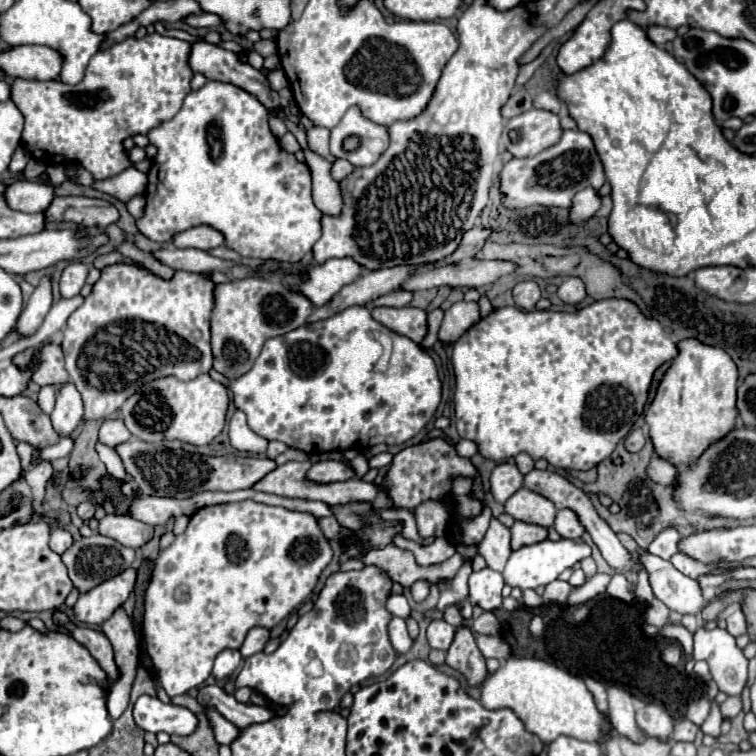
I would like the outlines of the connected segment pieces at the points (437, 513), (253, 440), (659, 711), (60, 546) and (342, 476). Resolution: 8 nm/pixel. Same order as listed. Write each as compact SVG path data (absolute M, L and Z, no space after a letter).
M425 502L415 510L415 520L421 538L437 538L445 534L451 508L445 502Z
M237 410L229 422L229 440L241 452L253 452L253 454L267 452L267 440L263 436L255 434L247 426L247 418L241 410Z
M657 704L643 706L637 712L637 724L647 736L657 738L659 742L671 740L671 734L675 728L675 720L669 716L669 712Z
M57 528L57 530L53 530L51 532L51 540L49 540L49 548L53 550L53 552L57 552L57 554L63 554L69 546L73 544L73 538L71 538L71 534L67 532L67 530L63 530L63 528Z
M321 460L315 462L309 472L307 478L319 484L327 484L327 482L343 482L343 480L351 480L355 478L355 470L339 460Z

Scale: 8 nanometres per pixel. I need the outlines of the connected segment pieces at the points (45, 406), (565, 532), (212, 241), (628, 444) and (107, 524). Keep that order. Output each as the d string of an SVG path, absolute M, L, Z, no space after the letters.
M47 384L41 388L39 392L39 398L37 398L37 404L41 406L41 410L45 414L51 414L53 406L55 406L55 390L57 390L57 384Z
M559 510L553 528L559 532L561 538L581 538L583 536L583 526L577 520L577 516L573 514L573 510Z
M195 226L189 228L173 238L177 248L199 248L199 250L211 250L223 244L223 234L213 230L211 226Z
M633 430L625 440L625 448L629 452L639 452L643 446L645 446L645 432L643 430Z
M107 514L103 520L99 520L99 534L117 540L123 546L139 548L153 536L153 526L139 522L131 516Z

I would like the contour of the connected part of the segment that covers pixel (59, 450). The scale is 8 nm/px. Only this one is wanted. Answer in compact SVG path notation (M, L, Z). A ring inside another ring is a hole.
M63 437L58 444L44 448L40 453L40 458L42 460L51 461L65 457L71 453L74 446L75 442L71 438Z

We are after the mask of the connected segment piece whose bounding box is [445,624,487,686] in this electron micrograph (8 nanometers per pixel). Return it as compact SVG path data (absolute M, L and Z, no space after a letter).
M457 626L455 630L455 638L451 642L451 648L447 650L447 658L445 662L463 672L463 676L467 678L469 684L481 684L483 678L487 676L487 668L485 668L485 658L481 654L481 650L475 644L473 638L473 628L471 626Z

